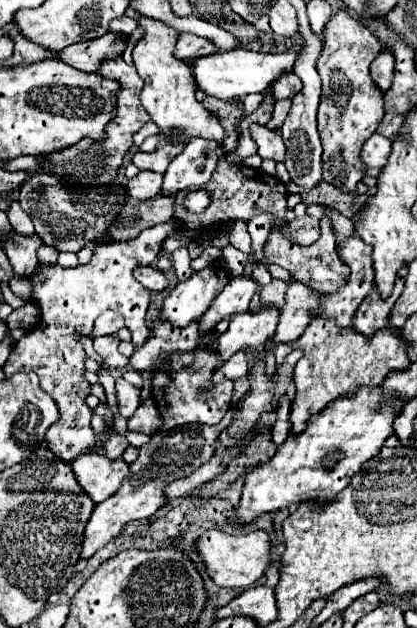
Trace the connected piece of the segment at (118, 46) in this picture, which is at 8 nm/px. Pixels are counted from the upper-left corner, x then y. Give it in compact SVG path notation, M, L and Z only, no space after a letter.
M109 31L103 37L65 47L65 51L59 53L59 59L75 69L97 73L105 59L121 57L125 53L127 45L129 45L127 37L121 35L121 39L119 39L117 33Z

